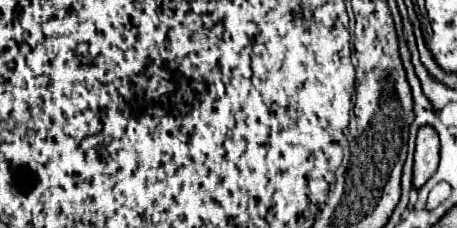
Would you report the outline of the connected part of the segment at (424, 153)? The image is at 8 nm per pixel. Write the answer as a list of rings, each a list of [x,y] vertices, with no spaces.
[[[431,126],[419,128],[413,158],[413,190],[419,190],[437,170],[439,164],[439,138]]]

